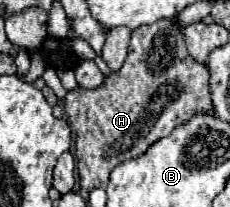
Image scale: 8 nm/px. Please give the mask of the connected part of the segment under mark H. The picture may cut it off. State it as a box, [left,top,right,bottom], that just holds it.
[64,19,212,191]

